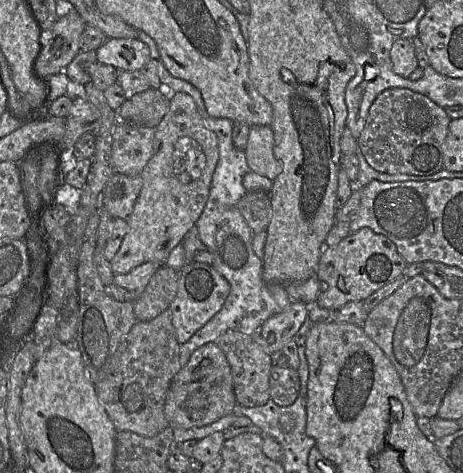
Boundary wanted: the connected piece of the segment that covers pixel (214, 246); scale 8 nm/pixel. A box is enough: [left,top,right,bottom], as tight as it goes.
[158,60,292,367]

